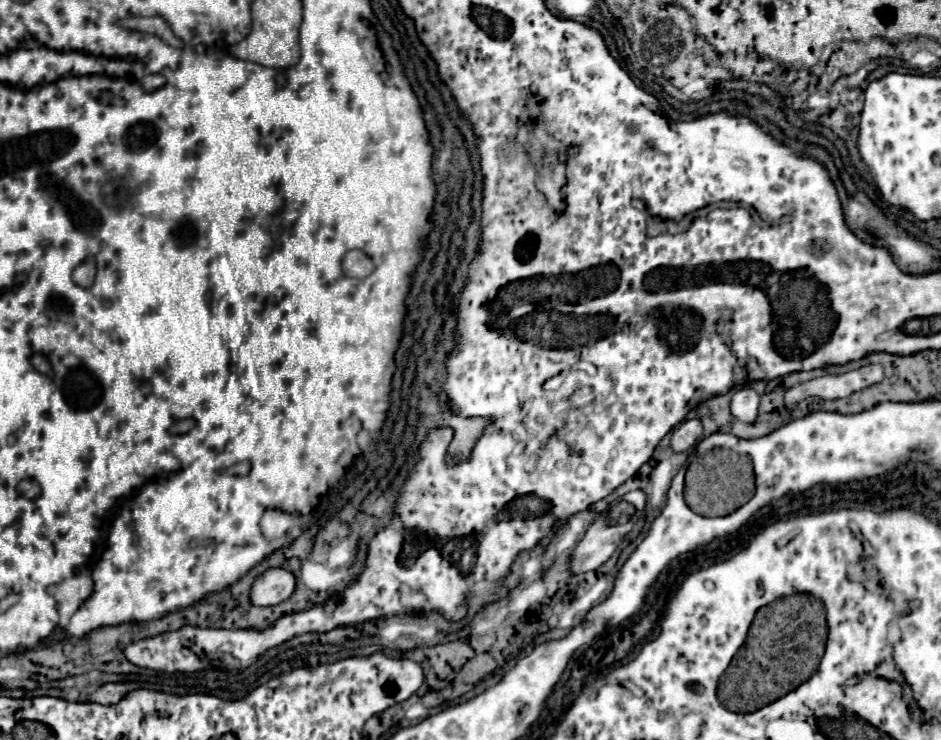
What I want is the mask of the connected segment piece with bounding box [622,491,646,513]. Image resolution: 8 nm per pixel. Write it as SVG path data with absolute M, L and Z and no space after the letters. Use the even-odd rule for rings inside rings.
M632 491L632 493L626 493L622 497L624 501L627 501L628 503L632 503L638 513L642 513L644 511L644 503L646 503L646 495L642 493L642 491Z

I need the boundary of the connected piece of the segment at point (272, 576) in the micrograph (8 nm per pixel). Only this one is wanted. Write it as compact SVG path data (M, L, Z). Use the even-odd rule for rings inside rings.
M272 567L256 577L250 589L250 603L256 605L278 605L286 601L294 591L296 579L290 571L282 567Z

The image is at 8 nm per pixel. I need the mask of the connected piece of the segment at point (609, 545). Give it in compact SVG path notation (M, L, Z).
M598 515L574 549L574 555L570 559L572 575L594 571L602 563L606 563L620 545L620 541L624 539L624 535L638 521L638 517L640 515L634 515L634 519L628 521L626 525L606 525L604 517Z

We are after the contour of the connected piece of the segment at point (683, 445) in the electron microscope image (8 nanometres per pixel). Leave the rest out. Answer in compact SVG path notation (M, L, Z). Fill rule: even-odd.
M686 419L672 431L672 449L686 451L696 445L702 435L702 423L698 419Z

